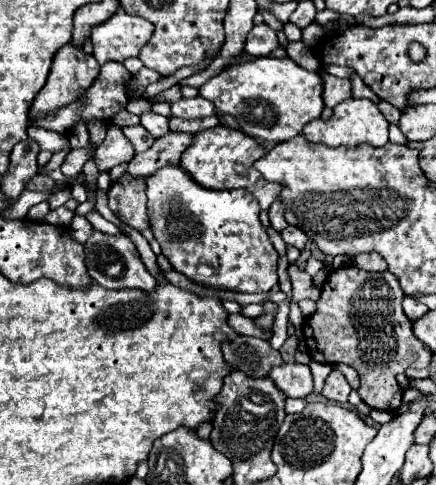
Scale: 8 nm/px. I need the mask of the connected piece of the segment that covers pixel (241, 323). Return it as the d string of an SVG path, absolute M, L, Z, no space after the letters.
M232 314L230 316L230 326L238 332L238 334L246 334L246 336L258 336L258 338L264 338L264 340L270 340L272 332L262 330L262 328L254 328L254 320L252 318L246 318L242 314Z

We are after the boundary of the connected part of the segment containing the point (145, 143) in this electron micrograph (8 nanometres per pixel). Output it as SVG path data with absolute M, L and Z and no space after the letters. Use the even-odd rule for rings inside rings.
M140 124L138 126L126 126L126 128L122 128L122 132L132 142L132 146L136 148L136 152L146 150L154 142L154 138L148 136L148 132Z

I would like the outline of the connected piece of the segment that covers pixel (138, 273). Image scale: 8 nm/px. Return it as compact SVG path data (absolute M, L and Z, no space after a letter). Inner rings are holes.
M98 230L92 232L92 236L84 242L84 254L86 254L86 268L92 280L96 280L104 288L140 288L146 292L152 292L156 288L156 278L148 274L146 266L140 260L140 254L132 240L124 234L102 234Z

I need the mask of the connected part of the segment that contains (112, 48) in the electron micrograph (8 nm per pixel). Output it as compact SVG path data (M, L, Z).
M118 8L106 22L92 28L92 46L94 58L98 64L106 62L124 62L126 58L138 56L140 48L152 36L152 24L144 18L126 14Z

